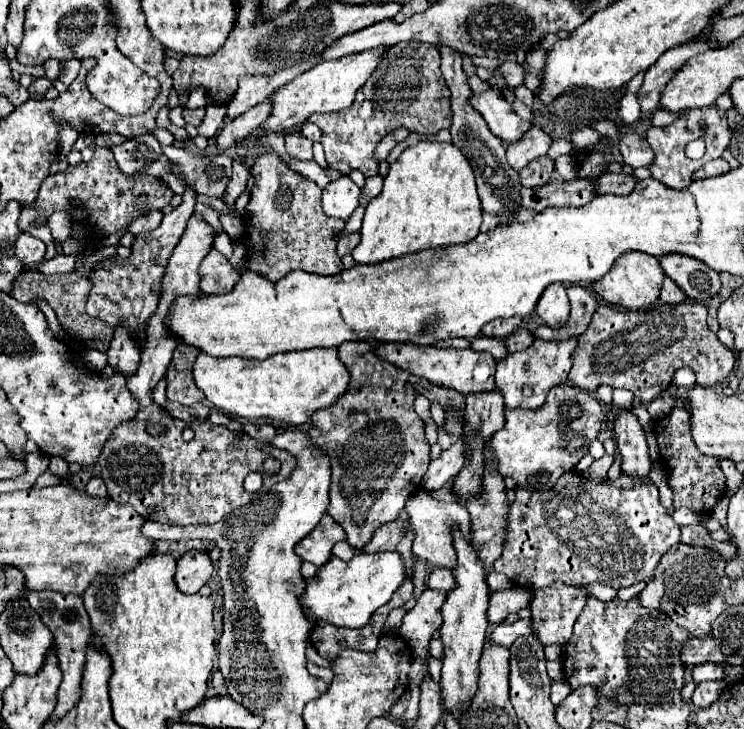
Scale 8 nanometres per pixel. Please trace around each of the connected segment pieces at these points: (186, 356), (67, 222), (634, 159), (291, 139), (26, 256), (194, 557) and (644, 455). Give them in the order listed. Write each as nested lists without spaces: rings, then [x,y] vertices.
[[[178,344],[172,356],[172,362],[168,366],[166,378],[168,378],[168,388],[166,388],[166,398],[180,402],[184,406],[192,406],[196,402],[202,402],[204,394],[200,394],[200,388],[194,384],[192,376],[192,366],[198,356],[198,350],[186,344]]]
[[[52,212],[48,218],[48,228],[52,230],[52,238],[64,242],[72,234],[72,218],[68,212]]]
[[[628,132],[628,134],[624,134],[624,136],[620,138],[618,150],[620,150],[624,162],[630,164],[632,168],[648,166],[648,164],[652,162],[652,156],[654,156],[654,152],[652,152],[652,148],[648,146],[648,142],[646,142],[642,136],[632,134],[632,132]]]
[[[300,132],[286,134],[286,150],[300,160],[312,158],[312,142],[308,138],[304,138]]]
[[[20,234],[16,240],[16,256],[26,264],[38,264],[46,254],[46,244],[30,234]]]
[[[190,550],[176,562],[174,582],[184,594],[196,594],[212,576],[212,560],[206,552]]]
[[[622,410],[614,422],[614,436],[622,456],[622,472],[630,478],[646,482],[652,470],[652,460],[648,456],[646,436],[638,418],[632,412]]]

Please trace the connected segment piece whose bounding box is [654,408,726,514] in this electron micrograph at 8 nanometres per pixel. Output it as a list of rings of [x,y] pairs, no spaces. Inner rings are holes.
[[[674,408],[668,416],[656,420],[654,434],[660,446],[660,454],[668,466],[668,484],[674,492],[674,508],[684,506],[696,514],[708,514],[712,506],[724,496],[726,478],[718,468],[718,460],[704,456],[692,442],[690,414],[682,408]]]

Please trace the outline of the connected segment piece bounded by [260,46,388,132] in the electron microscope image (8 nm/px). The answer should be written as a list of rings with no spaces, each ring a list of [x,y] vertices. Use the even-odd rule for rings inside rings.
[[[376,46],[374,50],[364,50],[364,52],[358,52],[358,54],[348,54],[348,56],[338,58],[338,60],[320,62],[312,70],[300,74],[298,78],[294,78],[294,82],[288,82],[286,86],[282,86],[278,92],[274,92],[270,96],[272,104],[274,104],[272,116],[262,124],[260,130],[284,132],[290,126],[304,124],[310,118],[310,114],[338,112],[338,110],[350,108],[356,92],[366,84],[366,80],[378,68],[382,54],[386,50],[388,50],[388,46]]]

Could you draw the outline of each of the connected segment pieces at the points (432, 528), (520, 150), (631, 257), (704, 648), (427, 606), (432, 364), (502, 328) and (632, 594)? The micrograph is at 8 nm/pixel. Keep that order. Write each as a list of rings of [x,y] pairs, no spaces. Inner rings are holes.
[[[420,490],[412,494],[406,502],[406,512],[410,514],[410,528],[414,530],[414,554],[422,560],[428,560],[434,566],[454,570],[456,568],[456,550],[452,546],[452,530],[458,528],[464,538],[470,538],[470,514],[468,510],[458,502],[440,502],[434,500],[428,492]]]
[[[534,126],[532,130],[528,130],[528,134],[524,134],[518,142],[512,142],[508,146],[508,152],[506,152],[506,158],[508,158],[508,164],[514,168],[514,170],[520,170],[524,168],[528,162],[532,162],[534,158],[540,158],[548,152],[552,144],[552,136],[544,130],[540,130],[538,126]]]
[[[622,254],[614,262],[610,272],[604,274],[604,278],[596,280],[596,284],[592,284],[592,290],[608,304],[622,306],[628,310],[640,310],[658,300],[662,280],[664,280],[664,272],[658,264],[658,258],[652,258],[648,254]]]
[[[692,636],[690,642],[686,642],[680,650],[680,662],[684,662],[684,666],[696,666],[700,662],[724,662],[724,660],[726,658],[712,636],[704,638]]]
[[[426,588],[416,600],[416,606],[404,616],[400,634],[410,640],[412,652],[416,656],[408,673],[409,688],[412,691],[419,687],[427,671],[428,642],[432,640],[432,632],[442,626],[440,608],[444,602],[446,602],[446,592]]]
[[[380,344],[376,348],[376,354],[394,366],[408,370],[410,374],[422,376],[432,384],[452,388],[460,394],[472,394],[472,392],[494,392],[494,372],[496,372],[496,360],[488,352],[474,352],[474,350],[456,350],[456,348],[434,348],[434,346],[412,346],[412,344]]]
[[[510,318],[510,320],[492,320],[488,326],[484,326],[482,334],[492,336],[492,338],[506,338],[514,330],[518,330],[522,324],[522,318]]]
[[[638,582],[638,584],[634,584],[634,586],[630,586],[630,588],[620,588],[618,590],[618,598],[620,600],[632,600],[632,598],[636,598],[642,590],[644,590],[644,582]]]

